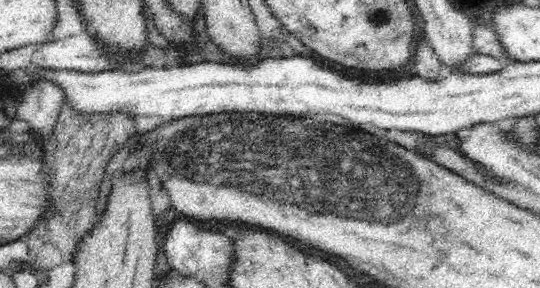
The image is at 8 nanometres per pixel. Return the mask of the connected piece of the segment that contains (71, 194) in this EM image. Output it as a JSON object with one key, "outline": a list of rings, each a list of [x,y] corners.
{"outline":[[[65,99],[62,103],[53,132],[54,142],[51,155],[54,157],[53,171],[54,202],[60,205],[58,215],[45,223],[38,223],[33,231],[24,237],[29,247],[32,267],[50,270],[60,265],[74,263],[77,243],[91,232],[98,220],[96,195],[98,181],[104,177],[103,167],[125,145],[137,131],[134,117],[136,114],[124,110],[107,112],[78,112],[72,102]]]}

